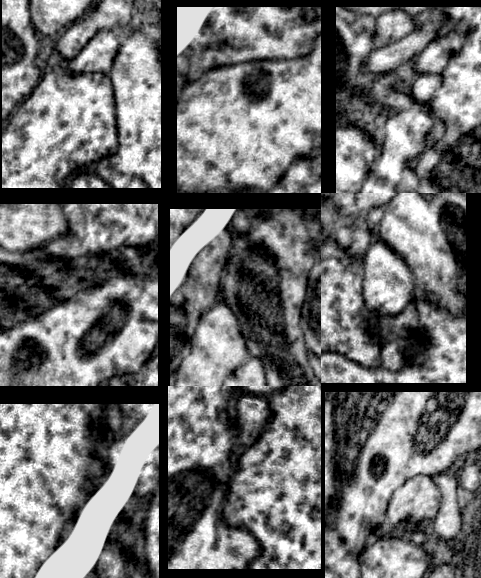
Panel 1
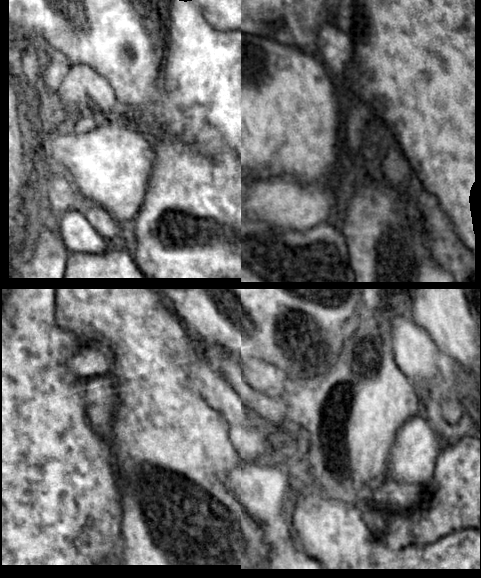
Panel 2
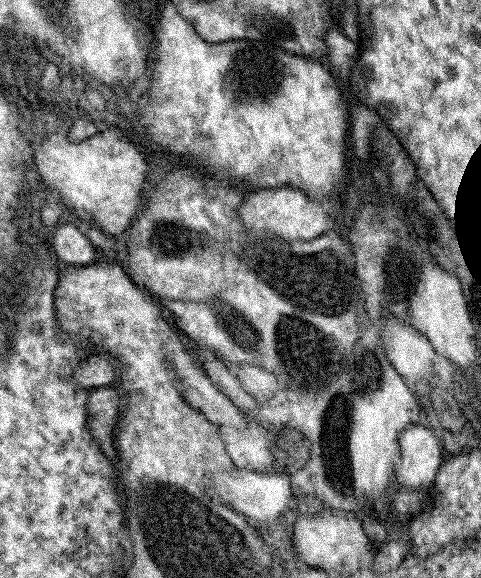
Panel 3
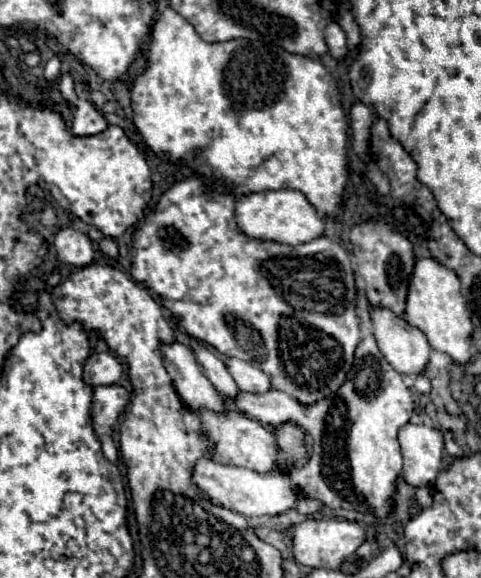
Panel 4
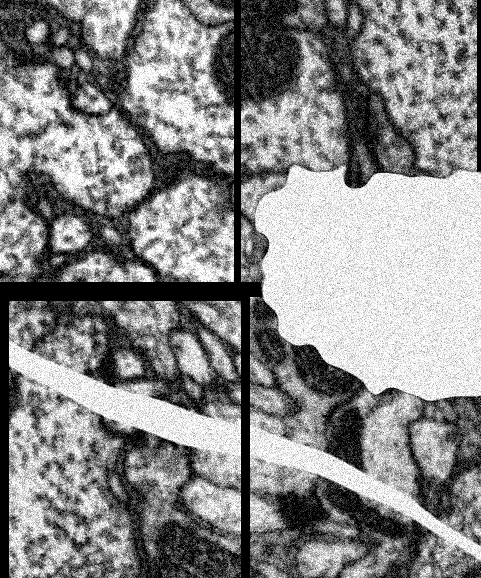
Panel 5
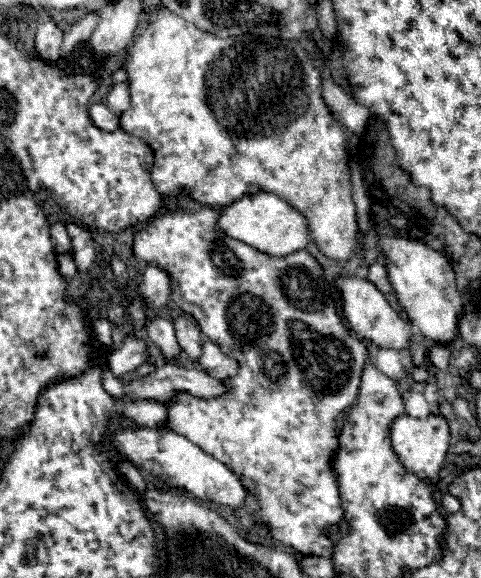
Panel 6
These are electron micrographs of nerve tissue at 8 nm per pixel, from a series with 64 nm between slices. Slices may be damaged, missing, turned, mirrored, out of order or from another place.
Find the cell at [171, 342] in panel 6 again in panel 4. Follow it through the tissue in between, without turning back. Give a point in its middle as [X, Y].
[193, 387]

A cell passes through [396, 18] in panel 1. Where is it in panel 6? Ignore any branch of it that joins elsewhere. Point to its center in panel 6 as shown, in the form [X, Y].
[214, 362]

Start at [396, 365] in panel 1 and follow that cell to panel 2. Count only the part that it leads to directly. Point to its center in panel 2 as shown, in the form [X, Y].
[400, 537]

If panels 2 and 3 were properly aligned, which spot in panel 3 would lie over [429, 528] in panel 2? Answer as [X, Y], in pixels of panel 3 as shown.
[430, 537]

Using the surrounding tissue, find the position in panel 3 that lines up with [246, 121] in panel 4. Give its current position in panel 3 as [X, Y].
[246, 121]

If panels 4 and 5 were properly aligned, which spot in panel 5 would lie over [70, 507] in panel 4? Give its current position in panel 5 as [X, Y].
[71, 533]

